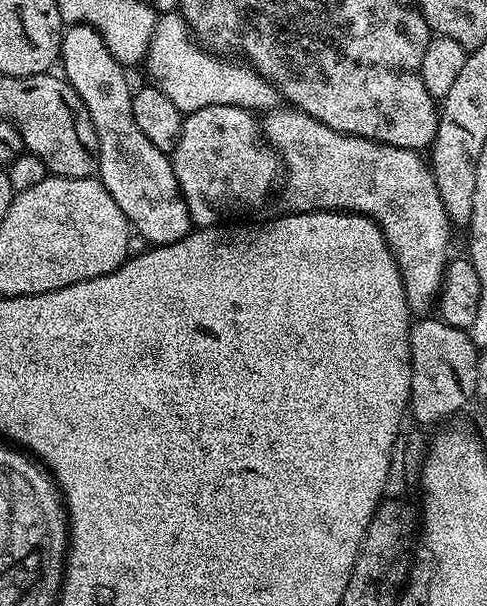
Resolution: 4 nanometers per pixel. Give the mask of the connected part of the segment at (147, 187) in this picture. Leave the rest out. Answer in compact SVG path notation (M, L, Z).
M84 23L67 26L62 32L62 49L60 52L60 71L66 82L76 89L80 101L88 109L88 117L92 117L92 125L98 138L98 175L100 181L108 189L112 201L120 205L124 217L137 234L146 239L147 244L161 245L175 243L190 234L192 224L188 205L180 193L180 185L176 181L174 164L167 152L156 149L140 128L136 125L136 117L132 117L132 86L126 80L127 68L112 57L112 53L104 45L100 33Z

